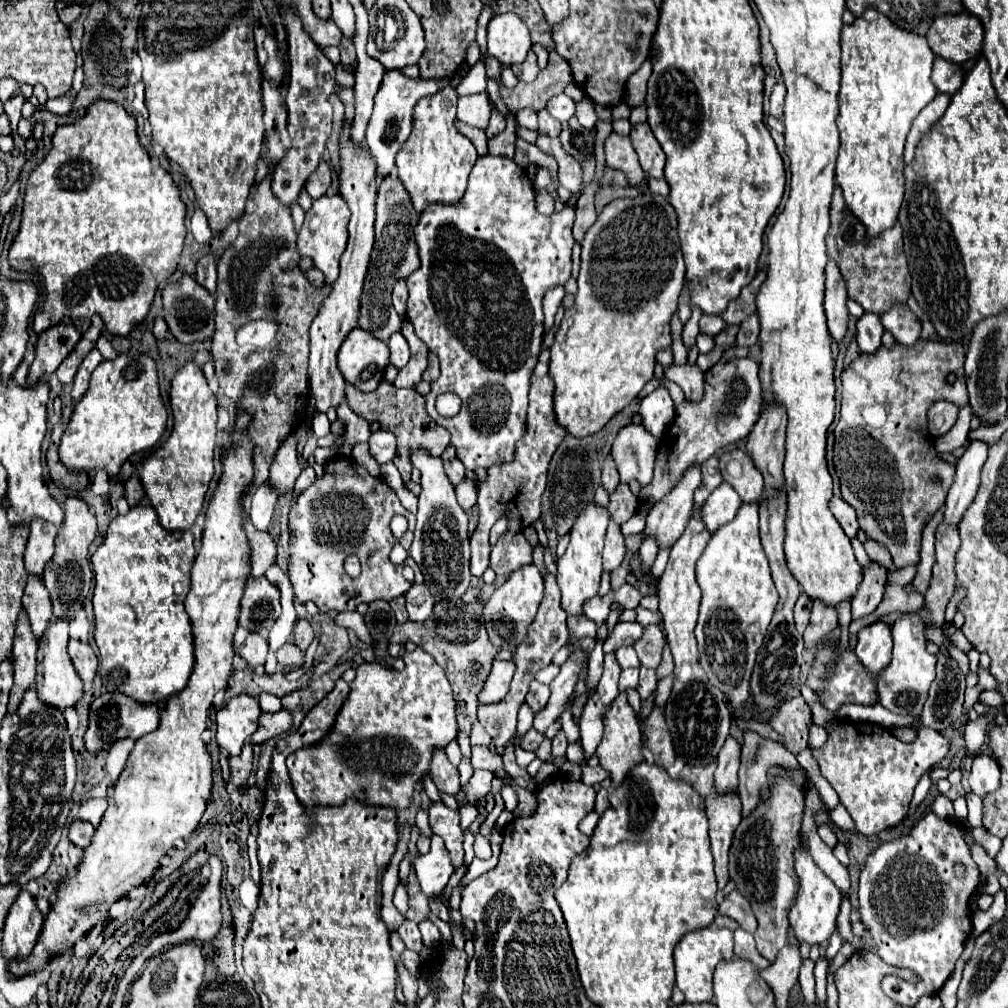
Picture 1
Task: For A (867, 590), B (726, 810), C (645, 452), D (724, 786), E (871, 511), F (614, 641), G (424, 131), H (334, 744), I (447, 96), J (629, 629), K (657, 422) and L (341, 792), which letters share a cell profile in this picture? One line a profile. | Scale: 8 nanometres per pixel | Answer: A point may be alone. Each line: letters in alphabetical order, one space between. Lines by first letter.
A
B
C
D
E
F J
G I
H L
K

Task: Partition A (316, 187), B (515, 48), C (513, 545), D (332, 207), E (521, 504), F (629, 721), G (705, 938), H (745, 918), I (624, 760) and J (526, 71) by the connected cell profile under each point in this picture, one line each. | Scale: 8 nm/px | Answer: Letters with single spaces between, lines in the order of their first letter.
A
B
C
D
E
F I
G
H
J

